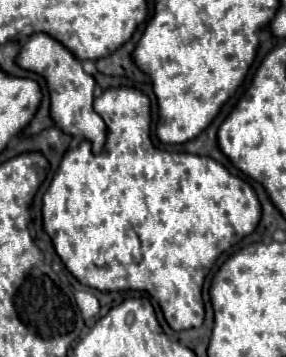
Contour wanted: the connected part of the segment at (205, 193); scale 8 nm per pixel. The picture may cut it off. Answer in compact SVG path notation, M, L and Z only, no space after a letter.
M119 87L119 89L107 89L103 91L101 97L95 99L93 109L101 115L101 119L105 121L105 125L109 125L109 135L107 141L103 145L103 151L99 155L91 153L91 145L89 143L81 143L79 147L71 149L65 153L63 161L59 163L59 169L47 189L47 193L43 195L43 229L45 233L51 237L53 247L57 251L57 255L61 257L61 261L65 263L65 267L69 269L69 273L87 287L99 289L103 293L107 291L145 291L149 293L161 307L165 321L169 323L169 327L173 331L185 331L185 329L193 329L193 327L201 327L203 317L205 317L205 309L203 309L203 299L201 299L201 289L203 289L203 281L207 271L213 267L215 259L227 251L231 245L235 245L239 239L243 239L245 235L249 235L261 217L261 205L257 201L255 191L251 189L249 183L241 181L239 177L231 175L223 165L219 165L217 161L209 159L209 157L199 157L199 155L189 155L189 153L169 153L163 149L153 147L151 143L151 135L149 135L149 125L151 125L151 107L149 107L149 99L137 91L137 89L127 89L127 87Z

